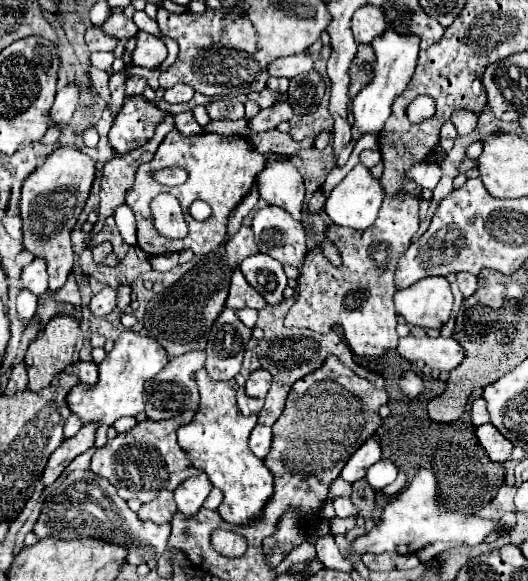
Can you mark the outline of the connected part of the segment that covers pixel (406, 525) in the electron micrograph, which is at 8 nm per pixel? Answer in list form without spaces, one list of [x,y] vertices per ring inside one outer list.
[[[420,470],[414,476],[414,480],[400,492],[400,496],[386,504],[380,524],[376,524],[364,536],[356,538],[354,544],[350,546],[350,550],[358,552],[358,554],[366,554],[366,552],[372,552],[372,554],[380,554],[380,552],[410,554],[410,552],[416,552],[436,540],[464,542],[468,546],[476,546],[492,534],[508,536],[510,530],[502,528],[502,524],[498,520],[486,520],[486,518],[478,518],[478,516],[470,516],[470,514],[440,510],[434,474],[430,470]]]

